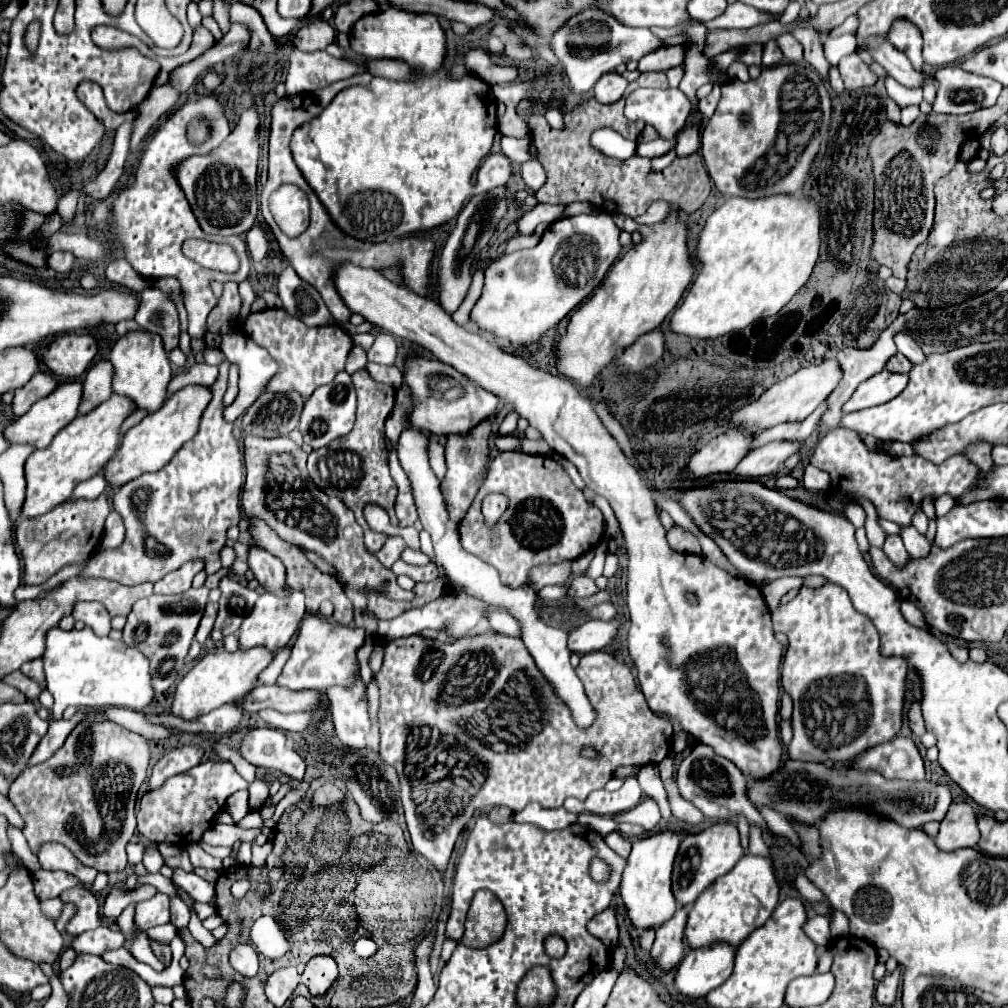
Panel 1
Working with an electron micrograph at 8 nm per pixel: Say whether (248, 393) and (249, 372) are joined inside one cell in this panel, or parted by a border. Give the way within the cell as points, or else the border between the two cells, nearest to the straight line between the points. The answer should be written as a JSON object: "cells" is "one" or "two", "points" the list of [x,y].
{"cells":"one","points":[[249,383]]}

